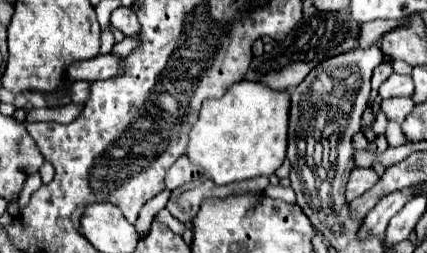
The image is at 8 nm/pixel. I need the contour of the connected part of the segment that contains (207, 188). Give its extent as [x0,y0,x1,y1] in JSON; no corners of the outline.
[166,175,268,223]

